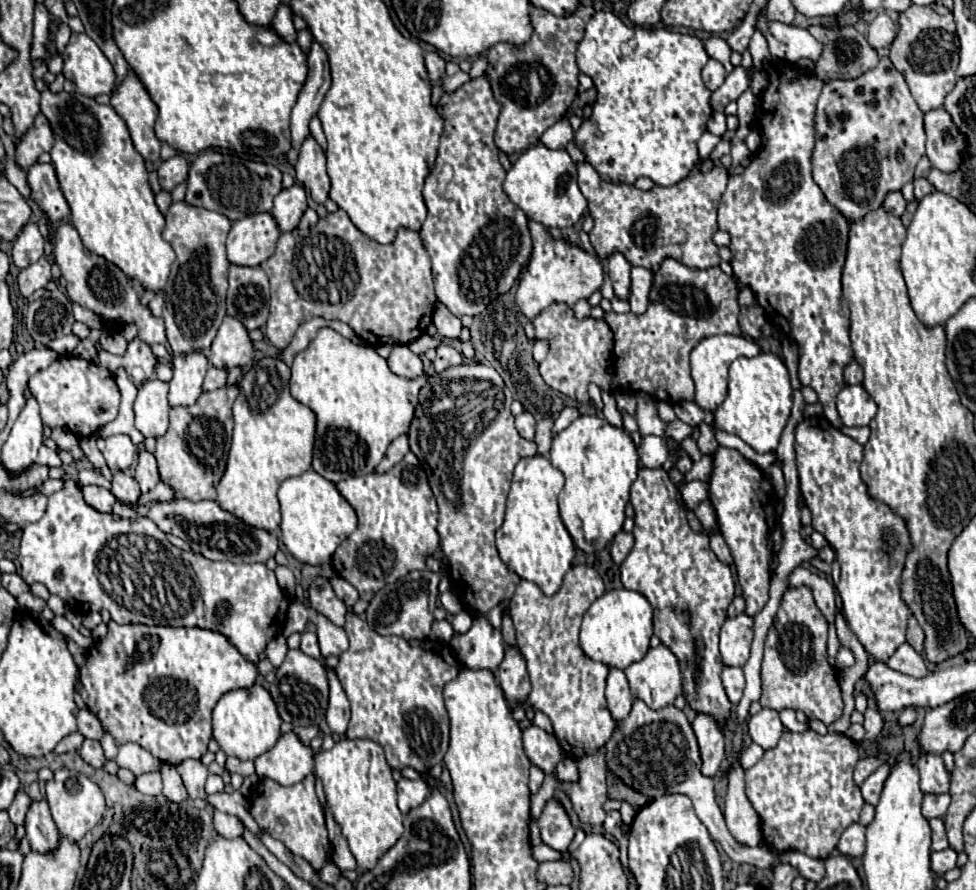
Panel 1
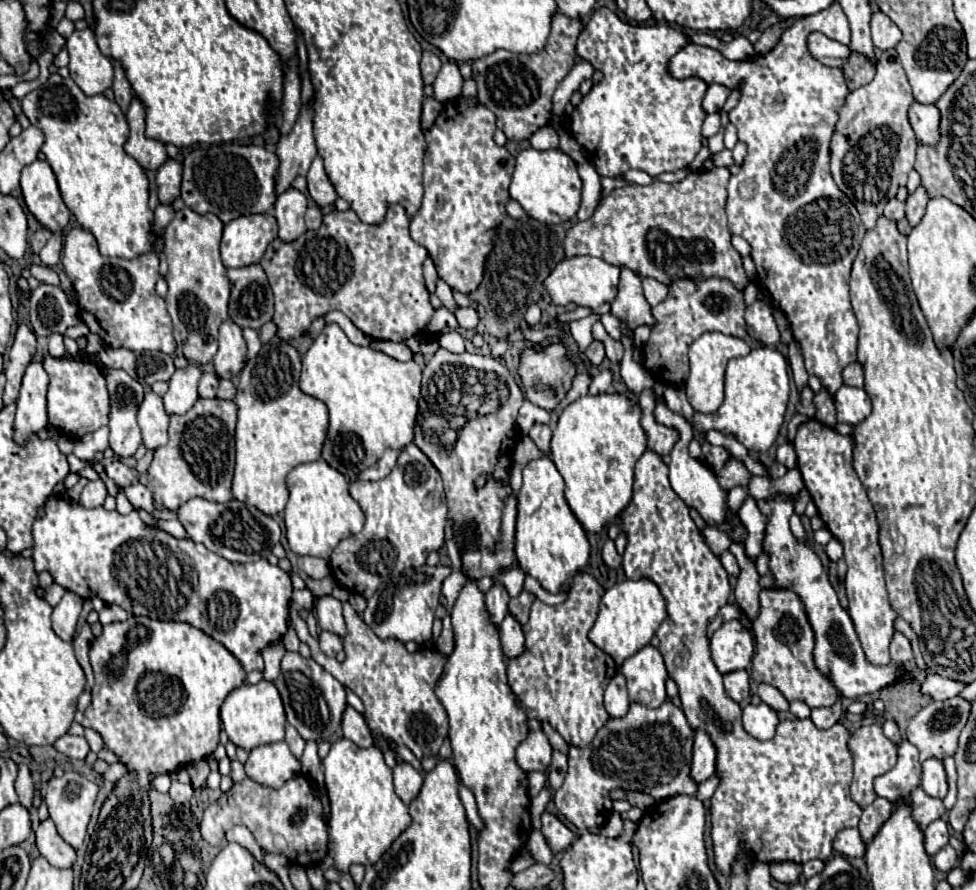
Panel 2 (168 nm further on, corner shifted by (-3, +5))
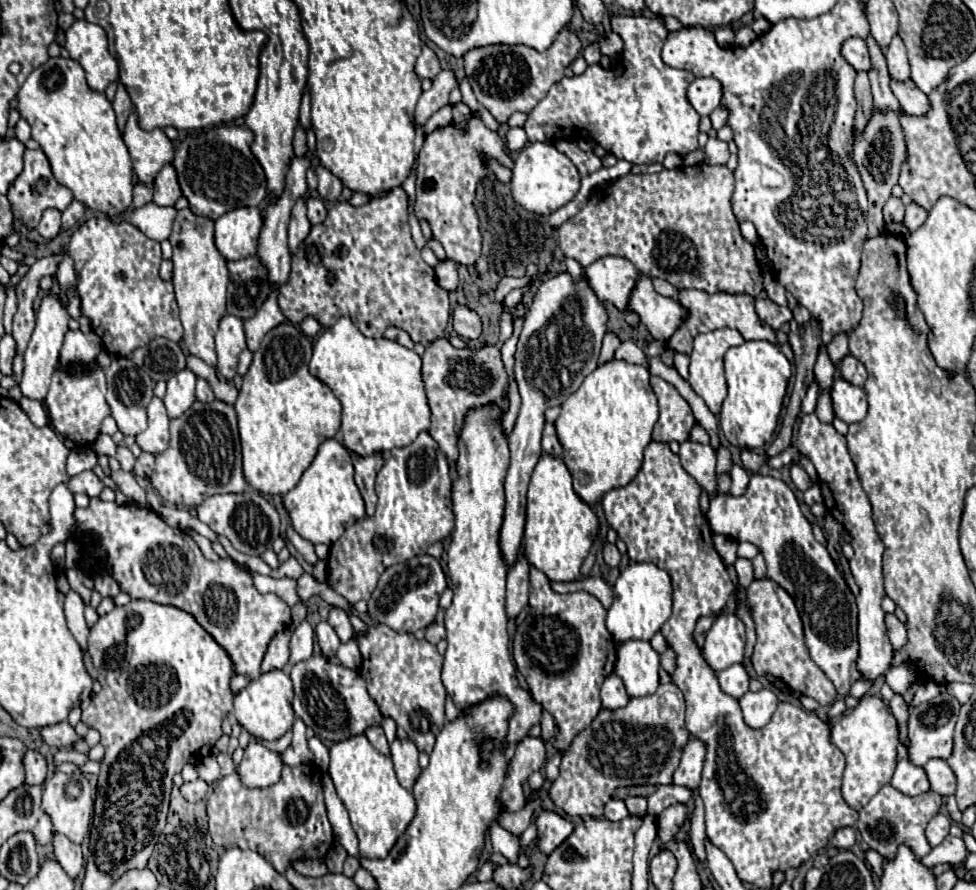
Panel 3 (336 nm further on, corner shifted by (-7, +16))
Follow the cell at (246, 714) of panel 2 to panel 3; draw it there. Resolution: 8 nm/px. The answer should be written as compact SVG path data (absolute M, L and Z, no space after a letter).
M271 670L261 674L257 680L249 682L239 694L235 694L235 706L233 714L237 722L251 734L263 740L277 740L287 730L291 730L295 722L293 714L293 684L285 670Z

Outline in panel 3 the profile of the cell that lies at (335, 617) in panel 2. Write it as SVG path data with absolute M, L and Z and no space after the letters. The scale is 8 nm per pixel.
M333 608L327 622L335 628L341 642L349 642L353 638L353 626L349 622L349 616L341 608Z

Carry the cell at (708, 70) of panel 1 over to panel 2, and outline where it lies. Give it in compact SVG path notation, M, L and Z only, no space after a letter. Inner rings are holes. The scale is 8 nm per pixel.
M835 1L825 11L809 15L807 19L795 23L783 33L777 47L765 55L757 55L749 61L729 61L719 51L711 47L687 45L681 49L669 63L669 71L677 79L699 77L705 83L721 83L735 87L739 79L745 79L739 105L729 113L731 123L737 127L739 141L747 143L747 155L741 165L741 171L731 177L727 185L727 217L729 229L735 235L741 235L751 245L751 257L757 267L757 283L767 293L767 297L785 313L791 323L793 337L799 343L805 369L809 375L821 379L821 385L833 397L843 385L841 371L857 361L857 321L849 303L849 273L851 263L859 251L865 227L859 219L853 203L839 191L831 173L829 173L829 141L837 123L837 109L841 107L847 85L841 69L825 67L815 61L807 51L807 35L811 31L821 31L829 39L849 39L849 21ZM741 181L755 181L755 197L741 199L739 185Z

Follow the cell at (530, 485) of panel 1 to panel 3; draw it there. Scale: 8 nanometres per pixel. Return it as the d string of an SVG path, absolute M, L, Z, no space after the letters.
M543 454L531 474L527 492L527 522L523 536L527 560L553 582L573 582L581 574L581 564L589 554L597 528L597 516L575 494L571 474L563 460Z

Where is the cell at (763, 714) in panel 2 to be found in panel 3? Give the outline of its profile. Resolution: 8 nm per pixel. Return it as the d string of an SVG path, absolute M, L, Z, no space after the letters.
M761 688L757 692L749 690L747 694L743 694L739 698L739 706L743 712L745 724L749 728L763 728L771 720L777 708L777 702L779 702L777 696L767 688Z

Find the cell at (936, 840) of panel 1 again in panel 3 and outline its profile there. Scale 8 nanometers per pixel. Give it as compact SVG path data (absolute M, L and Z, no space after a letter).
M937 814L929 824L927 824L927 830L925 830L925 836L929 840L929 844L935 848L937 844L941 844L941 840L945 836L949 836L949 818L943 816L943 814Z

